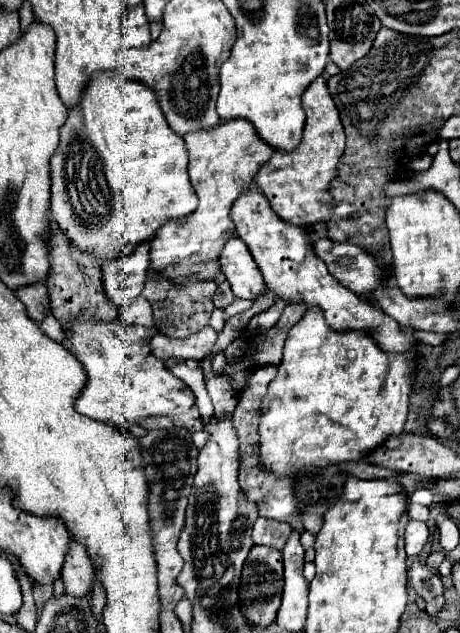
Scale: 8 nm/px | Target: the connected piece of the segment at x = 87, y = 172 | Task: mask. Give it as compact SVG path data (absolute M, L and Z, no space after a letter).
M111 70L111 72L95 72L95 76L91 76L91 82L87 82L83 90L85 90L85 94L81 94L79 102L73 108L69 108L67 122L61 126L59 148L57 148L55 156L51 156L51 204L49 204L49 210L51 210L51 218L61 226L63 232L67 232L67 236L73 244L77 244L81 250L95 252L95 256L101 262L107 262L117 256L127 256L135 250L137 244L151 240L155 236L157 228L163 222L167 222L169 218L183 218L183 216L191 214L197 208L197 196L195 196L195 190L191 188L191 182L187 176L189 156L187 156L185 142L177 132L171 132L171 128L163 116L163 110L159 108L157 96L155 96L155 92L151 92L151 88L147 88L145 84L135 84L133 80L127 80L121 70Z

